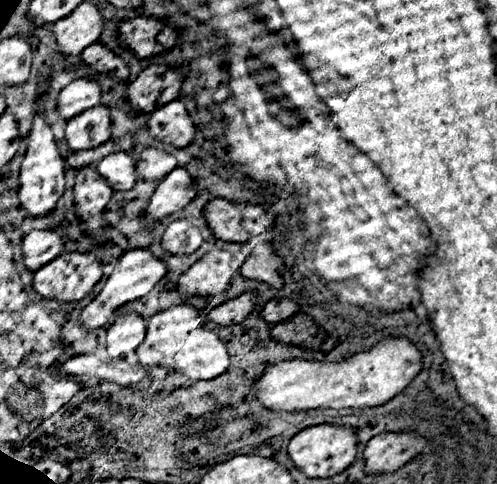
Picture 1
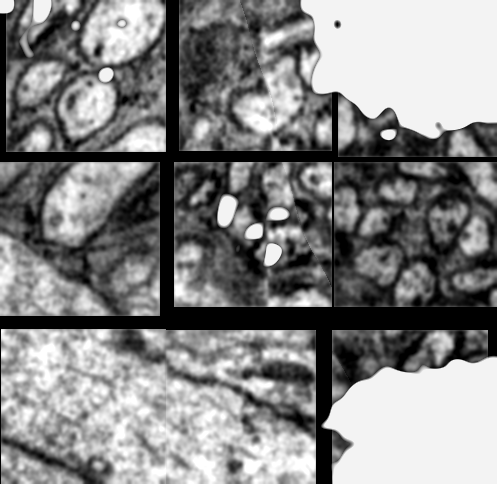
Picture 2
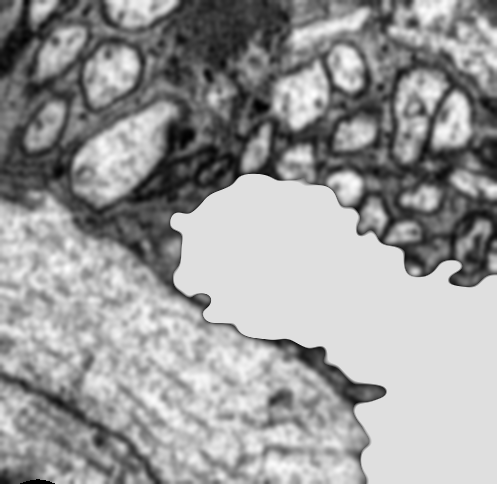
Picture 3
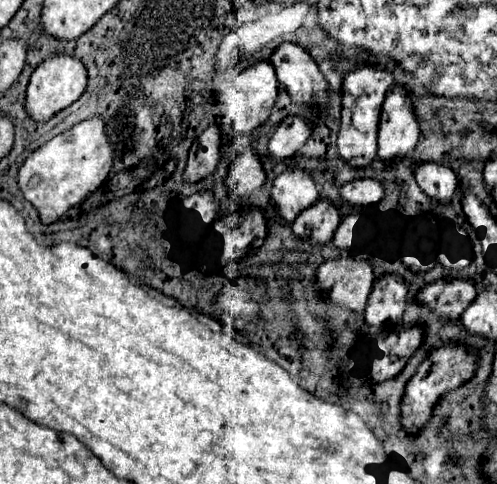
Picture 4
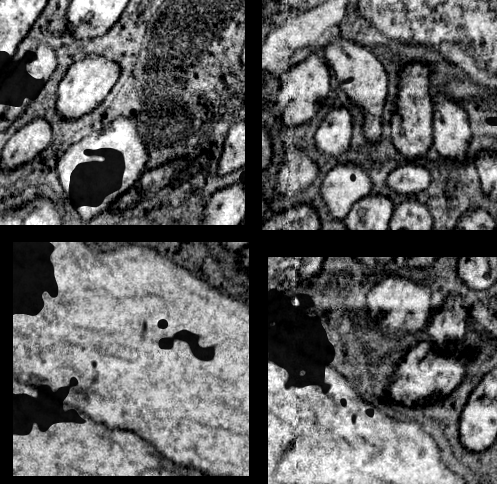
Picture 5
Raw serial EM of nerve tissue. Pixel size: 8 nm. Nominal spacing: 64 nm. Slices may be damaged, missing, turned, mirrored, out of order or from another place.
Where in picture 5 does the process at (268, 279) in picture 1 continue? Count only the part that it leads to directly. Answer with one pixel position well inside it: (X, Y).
(228, 209)

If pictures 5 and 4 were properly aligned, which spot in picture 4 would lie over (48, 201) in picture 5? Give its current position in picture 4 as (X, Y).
(9, 213)

